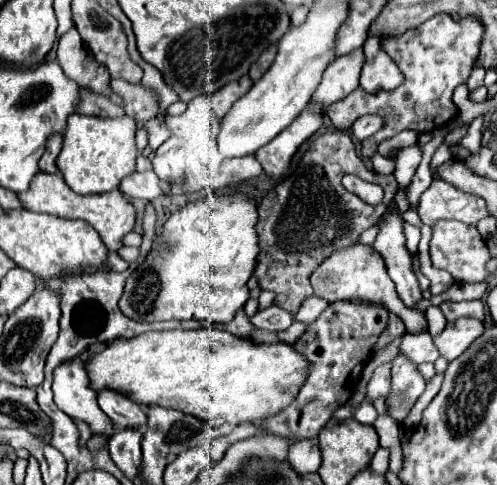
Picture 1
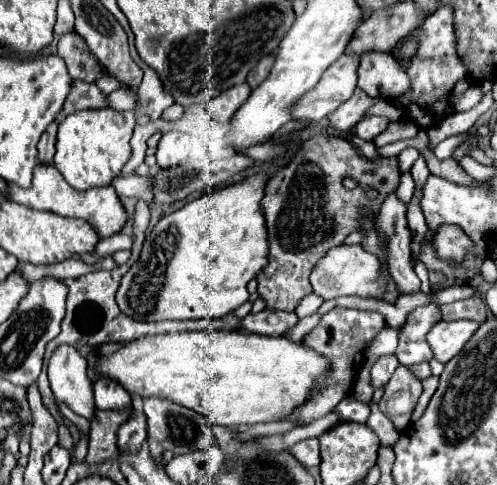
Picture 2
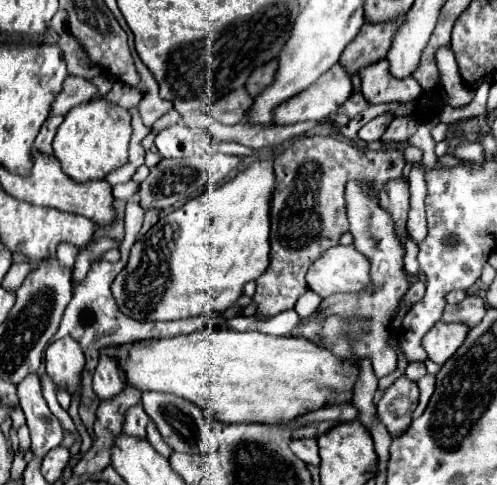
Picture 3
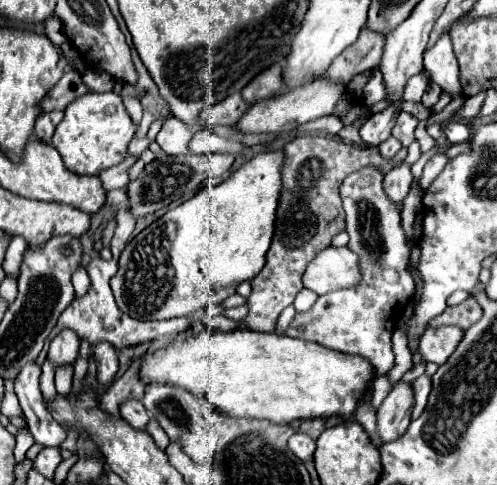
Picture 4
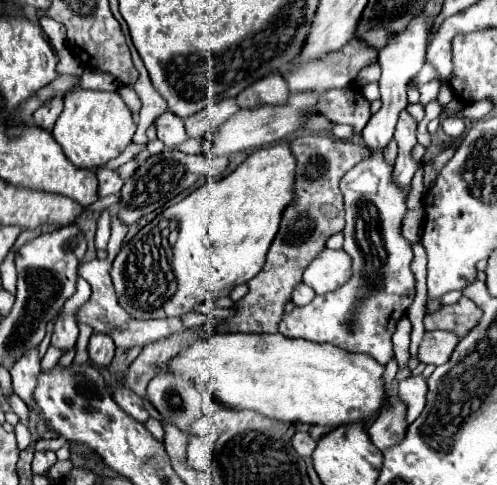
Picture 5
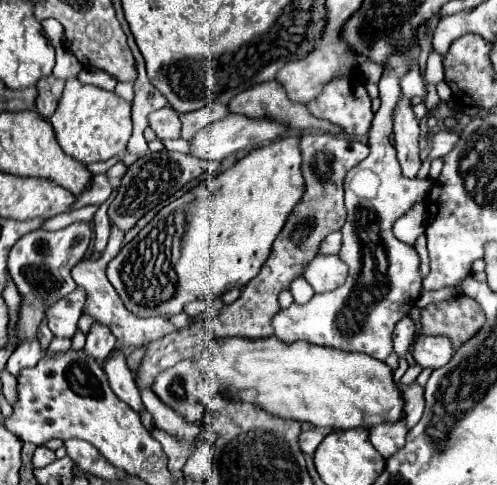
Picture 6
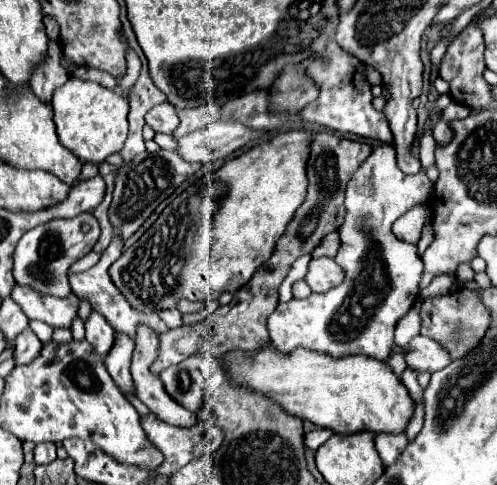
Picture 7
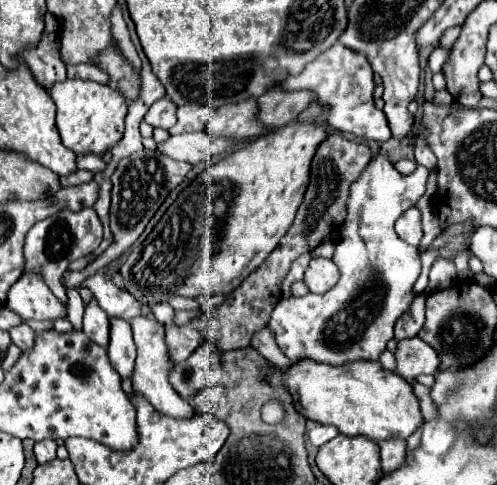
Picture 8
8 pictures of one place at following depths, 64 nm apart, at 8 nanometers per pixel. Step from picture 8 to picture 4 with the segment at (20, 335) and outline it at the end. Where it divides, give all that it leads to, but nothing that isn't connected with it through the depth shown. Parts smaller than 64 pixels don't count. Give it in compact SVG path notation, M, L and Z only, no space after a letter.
M26 364L18 374L18 378L14 380L14 392L24 410L34 444L40 444L44 448L58 446L66 440L66 432L64 428L60 428L60 424L56 424L56 420L52 420L52 414L48 412L42 400L38 380L40 380L40 368L36 364Z

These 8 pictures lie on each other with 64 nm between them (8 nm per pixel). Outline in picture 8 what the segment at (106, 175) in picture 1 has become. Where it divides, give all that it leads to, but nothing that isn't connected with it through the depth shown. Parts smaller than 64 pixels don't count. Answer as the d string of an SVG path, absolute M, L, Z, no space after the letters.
M68 78L66 82L54 84L50 96L56 104L56 128L60 132L62 144L74 154L92 152L96 156L104 156L116 146L116 142L120 142L120 136L124 134L124 116L128 112L128 102L118 90L92 80Z

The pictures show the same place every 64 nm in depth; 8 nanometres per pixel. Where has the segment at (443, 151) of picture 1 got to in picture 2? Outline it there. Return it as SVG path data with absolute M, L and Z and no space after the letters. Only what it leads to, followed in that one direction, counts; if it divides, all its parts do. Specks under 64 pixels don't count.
M467 133L465 135L451 136L442 142L440 142L434 149L434 154L437 158L450 158L453 152L464 142L466 142L470 136Z

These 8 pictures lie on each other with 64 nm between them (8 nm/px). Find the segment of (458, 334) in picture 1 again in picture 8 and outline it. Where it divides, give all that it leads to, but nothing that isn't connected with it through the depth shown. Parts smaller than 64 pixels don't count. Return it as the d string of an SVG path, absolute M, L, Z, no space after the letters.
M418 336L400 340L396 360L396 372L406 380L414 380L420 374L436 374L440 368L440 358L436 356L436 350Z

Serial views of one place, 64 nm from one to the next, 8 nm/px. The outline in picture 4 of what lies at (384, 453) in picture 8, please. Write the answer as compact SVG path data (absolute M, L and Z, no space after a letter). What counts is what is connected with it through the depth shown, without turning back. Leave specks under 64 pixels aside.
M402 380L394 384L390 394L384 398L384 402L378 408L378 432L382 442L398 440L406 432L414 402L416 402L414 390L410 384Z

